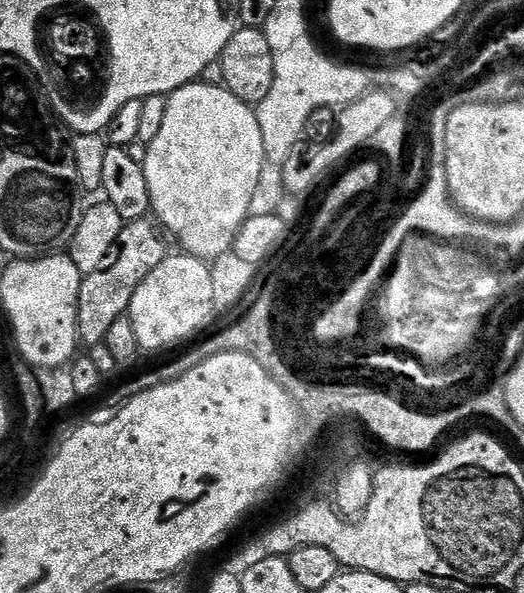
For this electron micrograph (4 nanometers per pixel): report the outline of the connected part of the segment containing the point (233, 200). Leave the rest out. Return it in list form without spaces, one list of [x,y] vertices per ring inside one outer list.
[[[195,81],[182,87],[178,91],[171,91],[168,96],[168,113],[164,113],[164,125],[160,133],[156,133],[154,140],[145,148],[146,159],[141,160],[144,169],[144,177],[148,177],[148,193],[150,194],[150,210],[153,218],[167,232],[174,234],[174,239],[179,243],[181,250],[187,255],[195,255],[197,259],[215,261],[222,254],[229,252],[234,246],[234,238],[238,236],[238,230],[246,224],[250,218],[249,205],[252,200],[252,193],[255,192],[256,181],[259,180],[261,166],[267,161],[266,150],[264,149],[264,137],[260,137],[260,125],[255,108],[249,103],[240,101],[231,91],[221,85],[215,85],[210,81]]]

